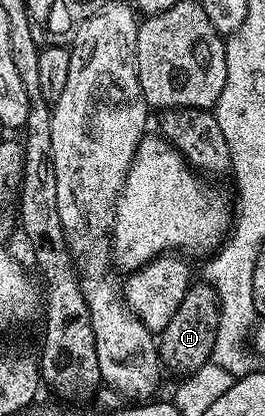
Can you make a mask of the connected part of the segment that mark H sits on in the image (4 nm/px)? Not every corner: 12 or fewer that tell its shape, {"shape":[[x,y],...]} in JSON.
{"shape":[[193,281],[158,334],[160,361],[177,376],[212,361],[220,301]]}

